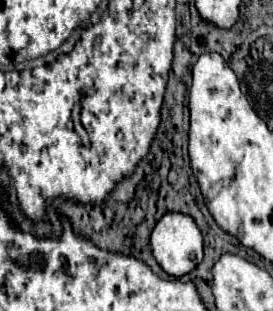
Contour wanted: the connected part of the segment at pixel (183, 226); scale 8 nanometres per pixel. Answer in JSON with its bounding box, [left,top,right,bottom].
[151,212,203,276]

